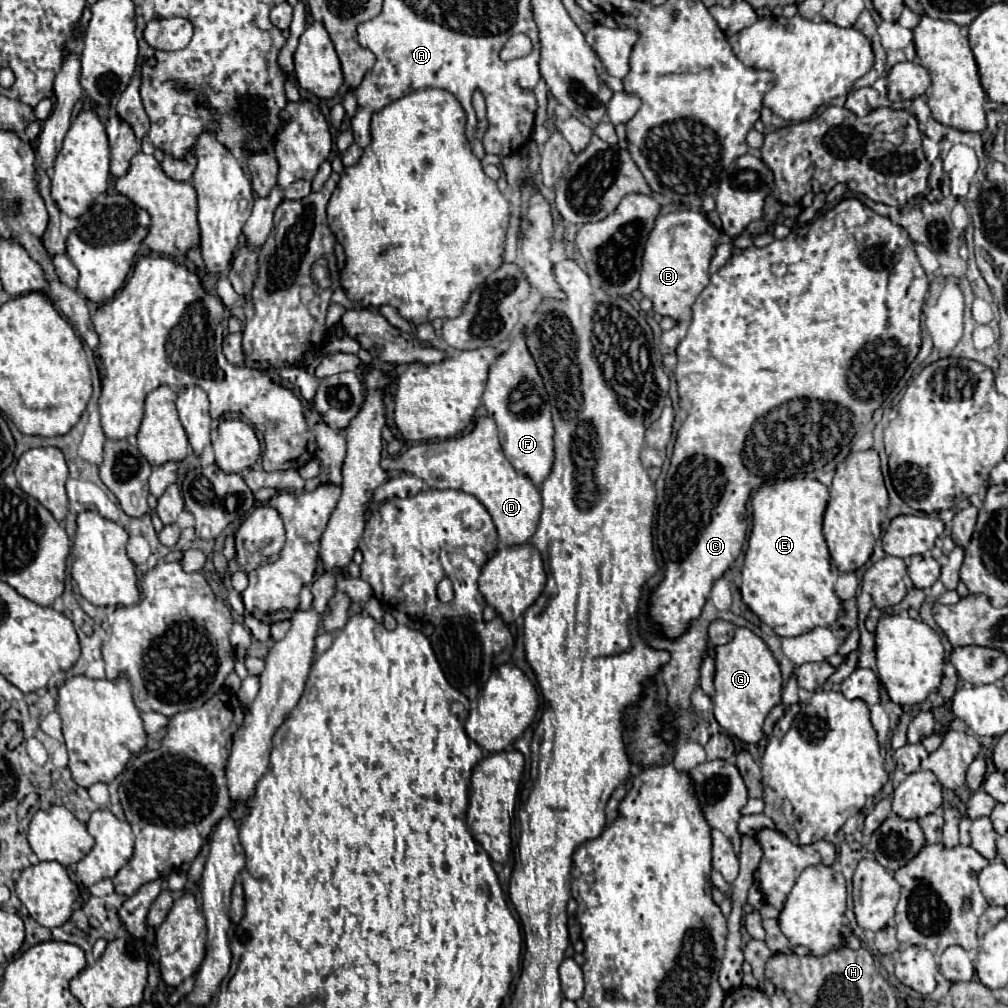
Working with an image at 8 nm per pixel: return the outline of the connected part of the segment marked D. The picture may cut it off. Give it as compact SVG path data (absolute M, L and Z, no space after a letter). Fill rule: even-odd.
M477 417L475 427L459 437L449 437L439 443L423 443L423 445L413 445L407 451L403 451L399 457L395 457L395 467L401 471L407 471L419 479L423 479L431 489L457 489L475 495L485 509L489 511L491 519L497 530L499 541L503 545L521 545L531 539L537 527L537 519L541 515L541 491L539 487L523 473L519 473L509 459L503 455L503 449L497 439L497 427L491 417Z

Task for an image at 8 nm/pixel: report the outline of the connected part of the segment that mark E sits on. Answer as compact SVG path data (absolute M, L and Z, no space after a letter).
M809 477L763 485L752 496L753 529L741 571L741 595L745 605L779 637L797 637L815 627L829 627L841 611L841 601L833 593L839 573L831 565L821 533L827 501L827 487Z

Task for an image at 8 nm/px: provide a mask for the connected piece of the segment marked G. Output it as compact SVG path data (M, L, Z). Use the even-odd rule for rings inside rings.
M737 627L733 641L715 647L715 695L712 697L717 723L743 743L757 743L763 737L763 721L767 713L781 701L781 671L779 665L763 643L747 627Z

